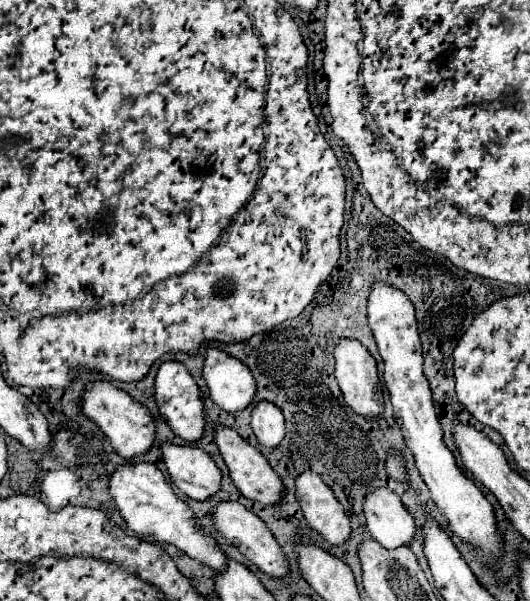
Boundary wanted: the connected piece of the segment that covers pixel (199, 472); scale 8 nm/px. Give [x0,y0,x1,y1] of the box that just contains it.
[159,442,221,500]

